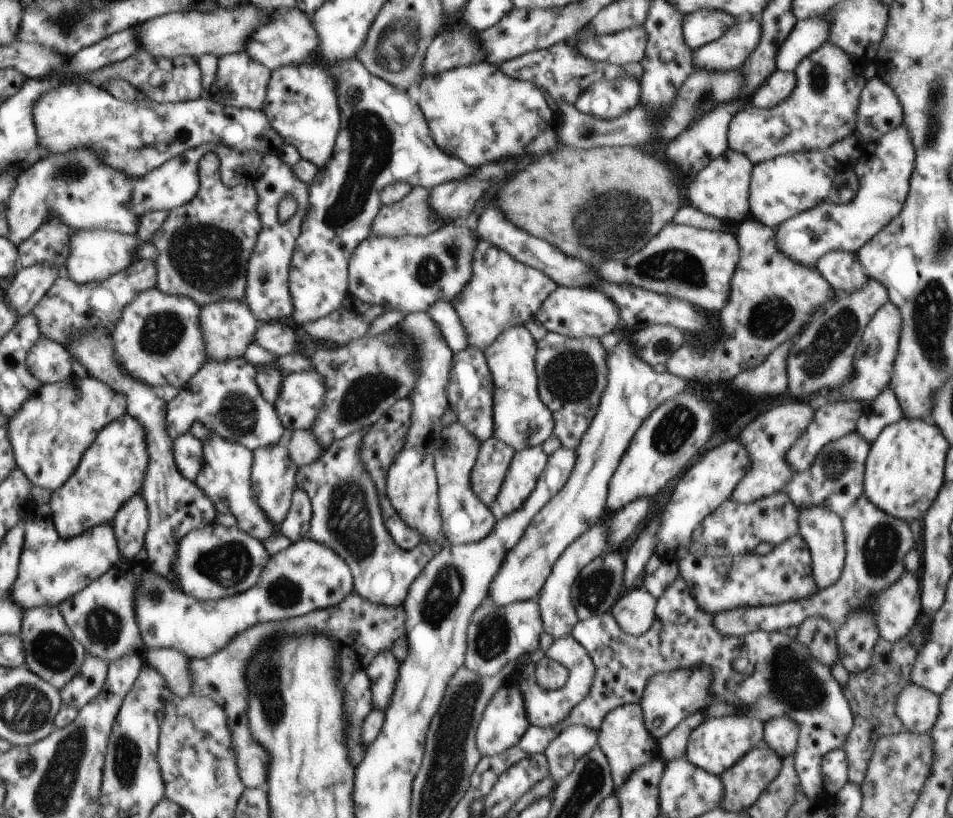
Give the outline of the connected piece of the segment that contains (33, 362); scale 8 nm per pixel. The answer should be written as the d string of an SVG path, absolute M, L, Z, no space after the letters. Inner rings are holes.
M42 337L30 350L27 367L45 386L72 377L71 361L71 354L66 348Z

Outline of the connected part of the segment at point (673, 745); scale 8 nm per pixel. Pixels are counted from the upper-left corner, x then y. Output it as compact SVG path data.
M705 710L698 711L692 716L686 717L666 736L663 736L659 740L660 758L665 762L685 758L688 737L704 720L706 720Z

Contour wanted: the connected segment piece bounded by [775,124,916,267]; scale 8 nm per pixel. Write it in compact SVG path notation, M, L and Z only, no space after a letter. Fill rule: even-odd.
M904 124L881 136L876 143L864 146L864 153L852 166L859 178L855 198L839 205L822 201L809 211L779 224L775 228L777 247L792 260L815 267L818 261L831 258L834 251L857 252L904 208L915 158L914 143Z

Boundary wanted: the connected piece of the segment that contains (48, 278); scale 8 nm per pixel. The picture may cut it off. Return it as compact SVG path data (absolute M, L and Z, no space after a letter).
M45 265L24 266L17 272L6 290L6 304L19 316L34 312L41 300L48 294L54 281L61 275L60 269Z

